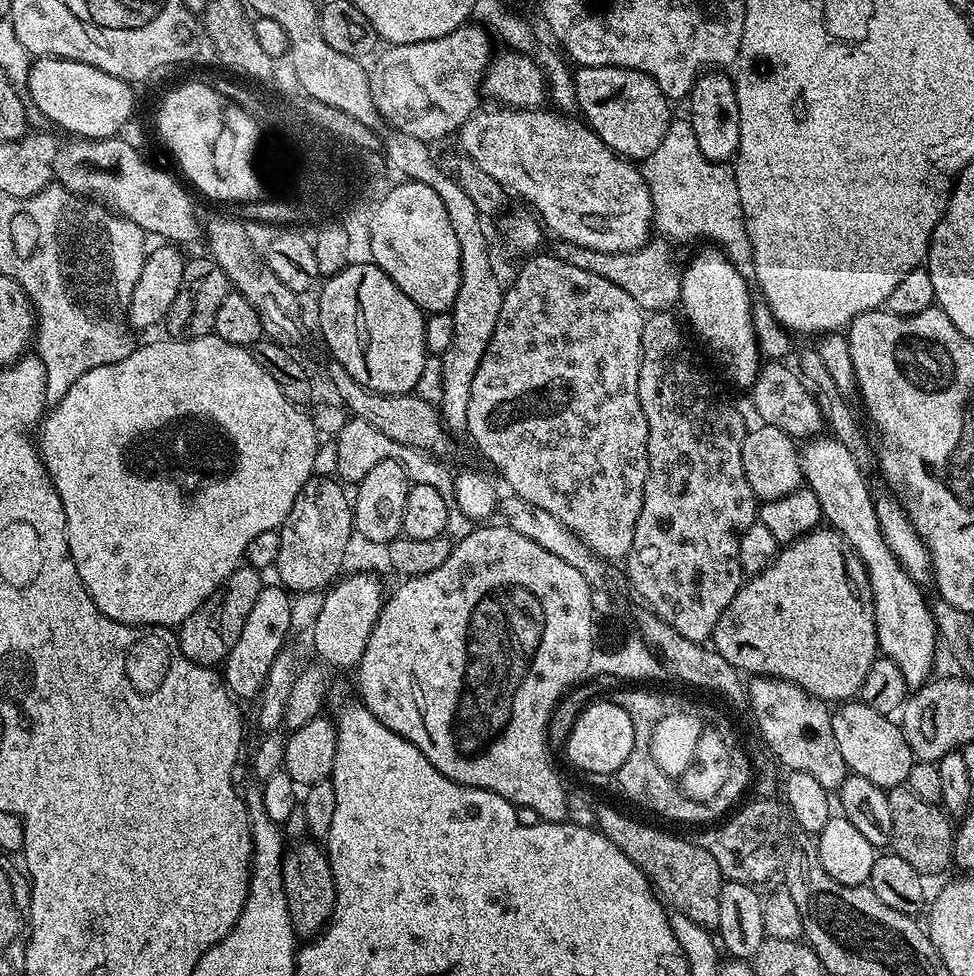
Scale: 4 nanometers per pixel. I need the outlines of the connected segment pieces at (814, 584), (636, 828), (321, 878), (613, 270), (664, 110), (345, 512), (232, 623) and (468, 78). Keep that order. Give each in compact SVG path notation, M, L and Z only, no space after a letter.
M821 526L812 532L800 536L793 544L785 544L777 551L774 559L761 571L755 573L751 578L745 579L741 583L740 589L734 594L730 606L722 610L722 618L714 626L710 637L710 644L718 654L738 668L741 673L751 674L753 677L770 676L774 679L788 680L825 702L848 702L859 693L862 682L866 682L866 674L870 671L870 666L874 666L878 655L878 645L876 643L876 615L872 605L872 591L870 582L866 574L866 566L860 563L859 559L852 558L849 562L846 557L846 545L843 537L831 526Z
M597 807L595 827L603 836L610 838L610 842L614 842L614 846L618 846L618 850L622 850L622 854L626 854L626 858L638 866L638 870L644 872L653 889L669 905L672 903L675 911L686 914L690 922L698 922L702 927L716 927L724 877L721 867L708 850L698 842L692 841L691 844L672 832L663 832L652 824L643 824L616 808Z
M304 838L301 844L287 849L284 854L284 889L290 910L290 922L297 937L315 938L328 926L336 908L336 883L330 870L328 853L319 843Z
M656 236L630 252L600 252L586 247L567 245L564 259L568 264L613 281L622 287L646 312L667 311L679 303L681 269L676 268L669 241Z
M577 67L576 93L579 115L585 124L619 156L633 162L643 162L662 142L674 119L668 97L658 90L658 82L633 68Z
M313 475L302 486L294 506L290 506L290 514L286 514L278 529L280 541L274 572L280 575L279 583L292 594L327 589L341 575L348 543L354 540L352 500L349 493L344 493L345 485L329 476Z
M251 566L236 568L217 586L214 594L210 594L210 598L206 598L206 602L202 602L202 606L198 606L198 610L179 625L180 649L190 662L216 666L226 660L231 648L239 641L259 592L266 585L260 576L261 573Z
M469 22L442 38L385 47L385 52L381 51L375 57L376 65L371 65L368 74L370 94L374 98L374 106L380 114L381 121L385 125L393 124L391 127L395 131L425 142L440 140L451 132L453 135L466 122L466 118L478 111L479 104L476 103L479 102L480 96L482 97L484 73L494 59L491 43L493 44L493 41L483 27Z

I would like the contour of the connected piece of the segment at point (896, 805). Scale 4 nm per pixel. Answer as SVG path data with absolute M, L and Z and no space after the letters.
M906 786L887 789L890 802L890 815L894 826L892 827L891 855L903 858L910 862L914 870L918 870L921 876L931 878L939 872L944 872L954 864L954 824L947 820L943 807L922 802L922 798L910 794Z

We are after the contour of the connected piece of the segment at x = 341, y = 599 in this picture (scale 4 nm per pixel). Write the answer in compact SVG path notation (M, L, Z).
M356 572L353 576L346 576L337 579L323 593L322 610L310 631L317 654L332 668L359 665L366 650L366 642L378 622L386 599L383 586L370 573Z

